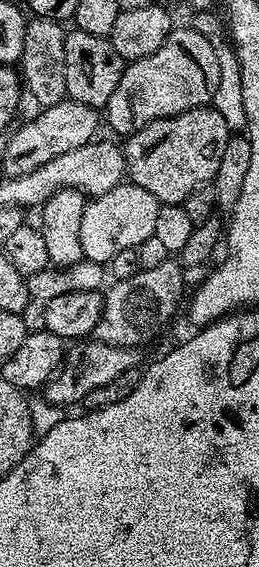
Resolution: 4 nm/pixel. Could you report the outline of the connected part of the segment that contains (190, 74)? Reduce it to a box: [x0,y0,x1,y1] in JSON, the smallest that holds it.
[104,26,220,138]

